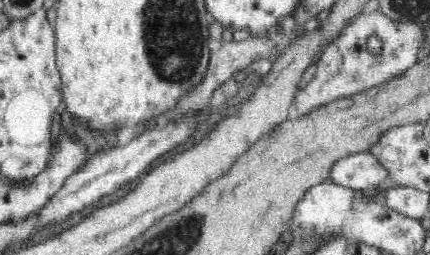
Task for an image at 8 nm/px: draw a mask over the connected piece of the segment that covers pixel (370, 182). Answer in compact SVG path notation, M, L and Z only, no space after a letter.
M360 152L336 161L330 173L336 185L352 190L370 191L388 182L388 170L372 152Z

